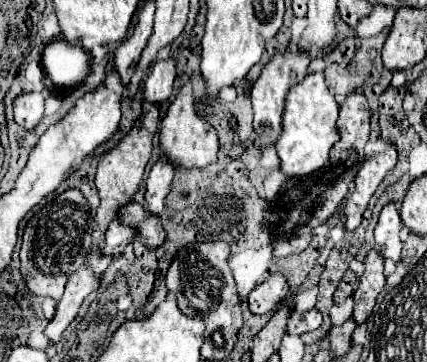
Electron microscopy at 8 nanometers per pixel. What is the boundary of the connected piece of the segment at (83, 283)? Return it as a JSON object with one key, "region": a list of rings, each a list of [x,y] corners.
{"region":[[[87,266],[79,268],[67,282],[65,286],[65,294],[61,298],[61,302],[57,304],[57,312],[53,322],[47,328],[47,336],[51,342],[57,342],[61,338],[61,332],[71,324],[71,320],[75,318],[81,302],[99,288],[99,280],[101,274],[93,274],[89,272]]]}

